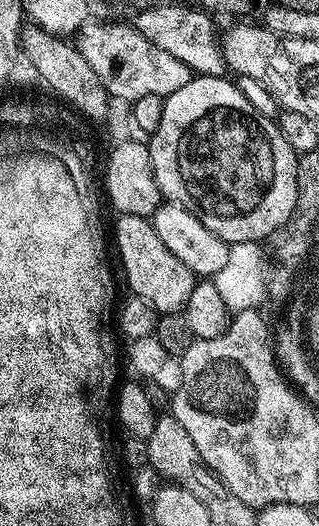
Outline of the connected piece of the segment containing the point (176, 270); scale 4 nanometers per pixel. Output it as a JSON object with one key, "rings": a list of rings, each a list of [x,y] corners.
{"rings":[[[117,214],[116,218],[116,251],[120,254],[120,263],[124,266],[124,279],[128,282],[129,292],[142,297],[160,315],[175,315],[183,312],[190,293],[198,282],[192,274],[166,245],[154,233],[151,218],[143,219],[137,215]]]}

